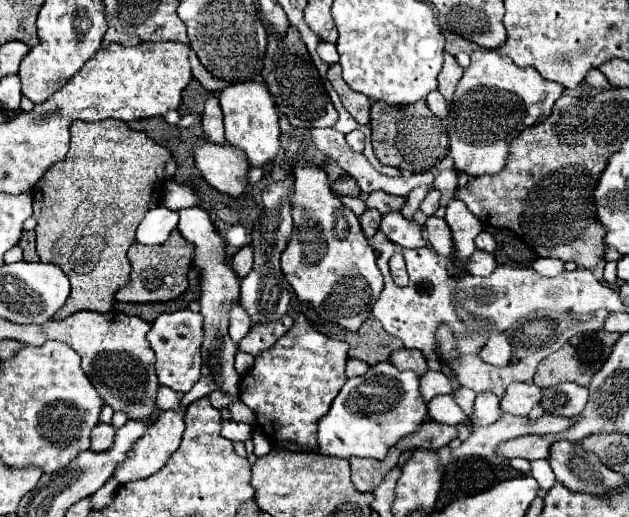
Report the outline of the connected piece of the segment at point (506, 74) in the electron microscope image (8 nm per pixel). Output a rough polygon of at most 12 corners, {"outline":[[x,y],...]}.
{"outline":[[471,51],[449,103],[449,157],[499,173],[565,87]]}

